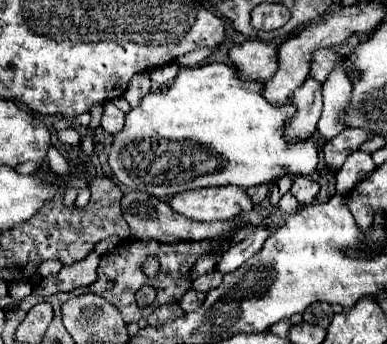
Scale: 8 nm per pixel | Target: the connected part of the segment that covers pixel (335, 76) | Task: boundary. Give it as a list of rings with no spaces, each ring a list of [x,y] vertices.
[[[334,66],[328,74],[326,82],[322,84],[322,96],[324,96],[324,112],[318,122],[318,132],[330,140],[336,136],[336,132],[344,130],[342,124],[338,124],[338,116],[342,116],[348,108],[350,94],[352,94],[352,82],[346,78],[340,66]]]

